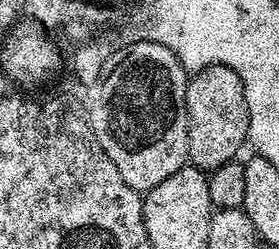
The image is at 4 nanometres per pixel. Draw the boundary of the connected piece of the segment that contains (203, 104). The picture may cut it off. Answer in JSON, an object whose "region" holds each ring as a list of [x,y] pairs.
{"region":[[[210,65],[206,69],[195,72],[188,80],[186,89],[186,117],[188,118],[188,163],[198,170],[210,173],[218,169],[218,165],[226,165],[237,158],[240,146],[248,143],[248,110],[246,109],[246,93],[242,89],[242,81],[234,69],[226,69],[226,65]]]}

